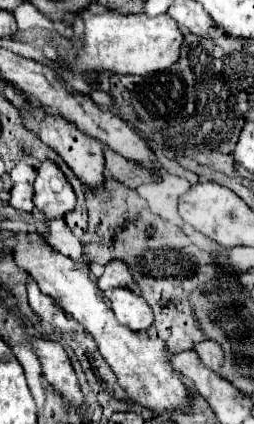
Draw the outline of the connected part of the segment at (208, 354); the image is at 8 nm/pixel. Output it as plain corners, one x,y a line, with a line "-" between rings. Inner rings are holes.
201,340
201,342
195,344
193,350
197,352
199,360
201,360
207,368
219,372
221,364
223,364
223,350
221,350
219,344
215,344
215,342
211,342
211,340

